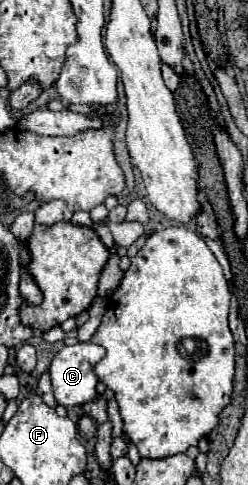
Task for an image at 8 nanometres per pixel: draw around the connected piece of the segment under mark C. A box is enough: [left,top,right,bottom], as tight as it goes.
[48,342,104,406]

